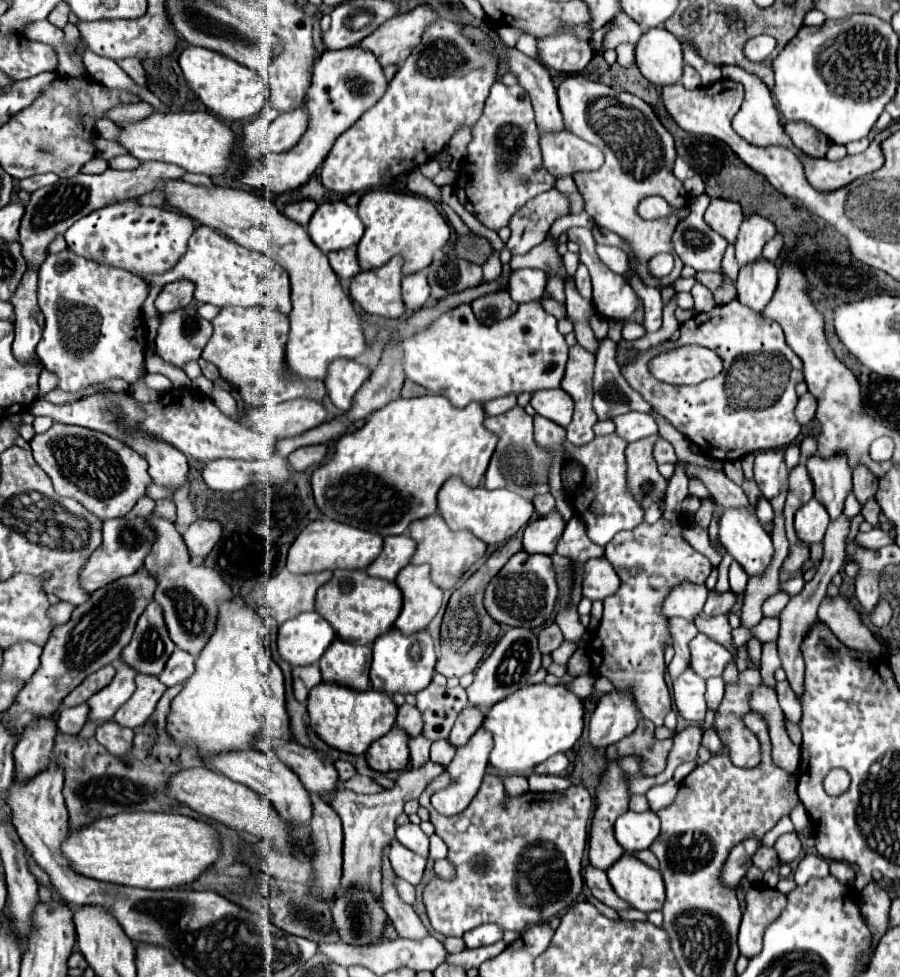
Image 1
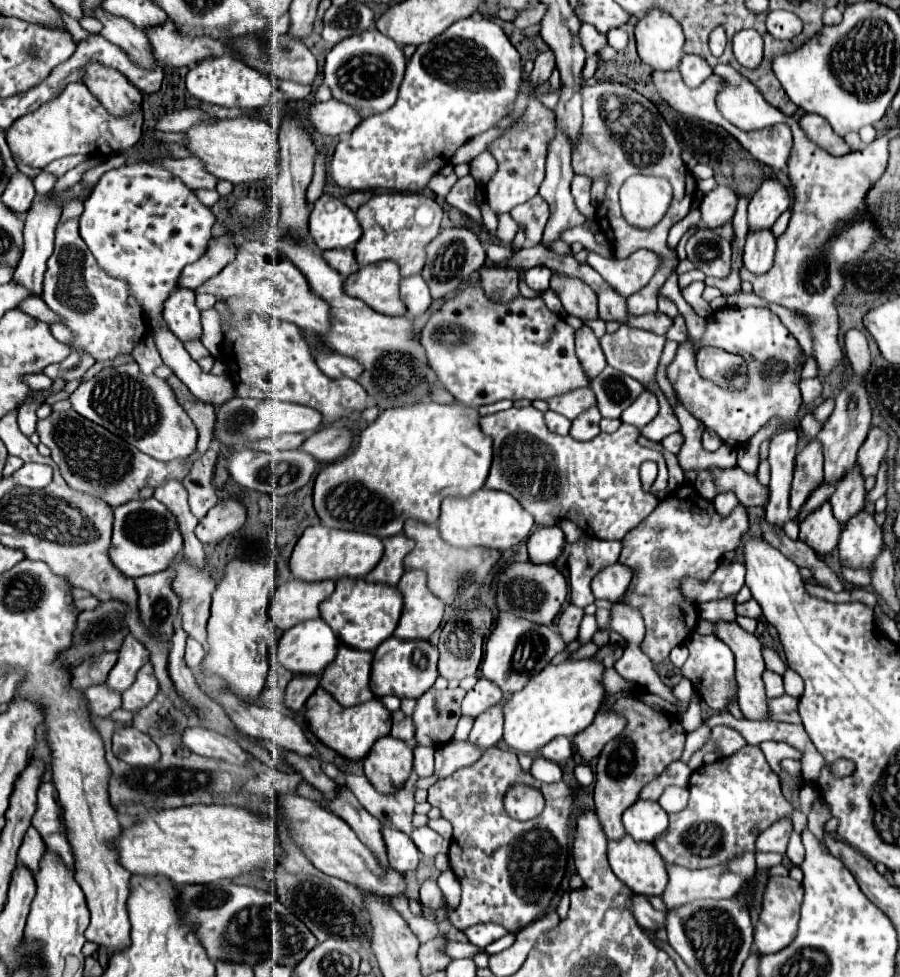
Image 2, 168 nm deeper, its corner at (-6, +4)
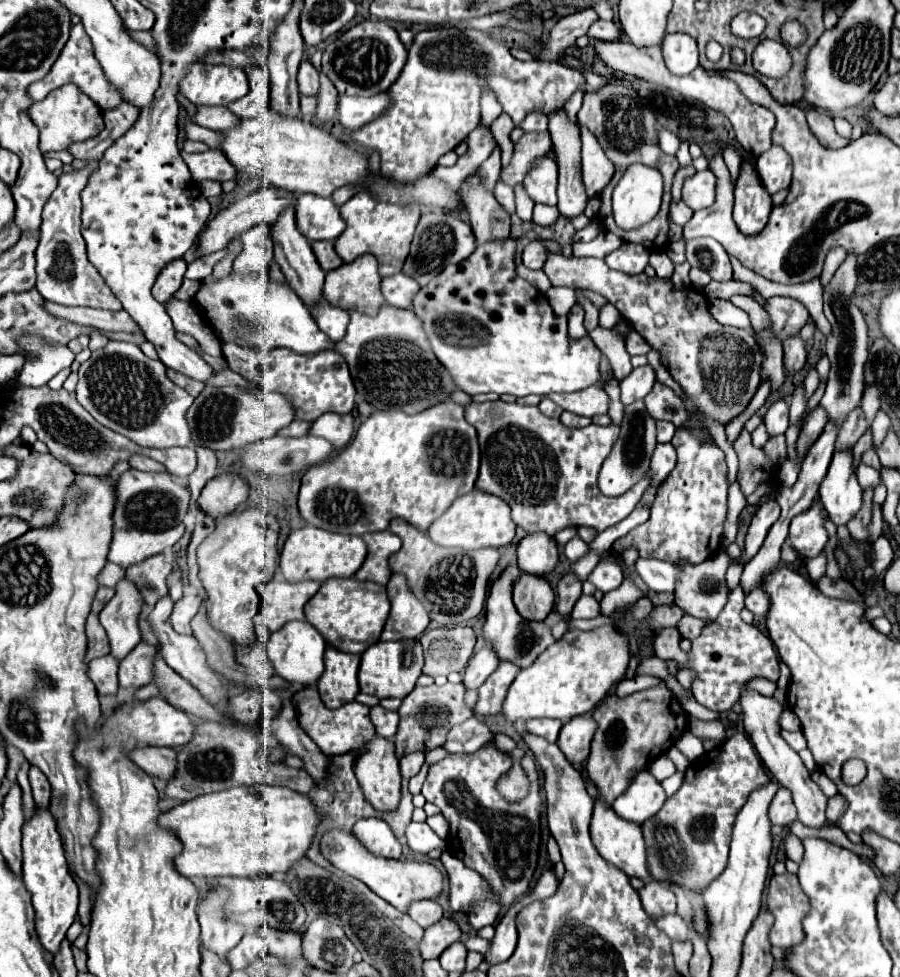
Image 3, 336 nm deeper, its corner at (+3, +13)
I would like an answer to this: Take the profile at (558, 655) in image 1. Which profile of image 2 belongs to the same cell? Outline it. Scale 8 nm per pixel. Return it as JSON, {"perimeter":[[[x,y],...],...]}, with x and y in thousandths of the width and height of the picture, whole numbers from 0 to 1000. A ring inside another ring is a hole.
{"perimeter":[[[651,629],[647,634],[647,640],[644,640],[644,648],[642,648],[642,654],[647,658],[653,658],[658,654],[658,650],[662,648],[664,644],[664,638],[662,638],[662,629]]]}

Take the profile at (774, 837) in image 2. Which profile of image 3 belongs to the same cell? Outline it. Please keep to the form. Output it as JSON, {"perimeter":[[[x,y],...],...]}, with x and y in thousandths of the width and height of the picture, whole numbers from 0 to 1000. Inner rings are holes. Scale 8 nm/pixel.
{"perimeter":[[[868,807],[861,813],[861,819],[857,819],[854,825],[854,839],[859,845],[874,845],[886,837],[886,829],[879,817],[879,811],[874,807]]]}

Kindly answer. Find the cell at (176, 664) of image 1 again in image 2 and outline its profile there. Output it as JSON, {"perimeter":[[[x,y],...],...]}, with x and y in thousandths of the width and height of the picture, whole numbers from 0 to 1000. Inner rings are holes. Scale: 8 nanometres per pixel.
{"perimeter":[[[209,652],[209,656],[207,656],[207,670],[204,670],[209,683],[211,683],[213,687],[222,685],[222,679],[224,679],[227,672],[229,672],[229,666],[224,664],[224,660],[222,660],[218,654]]]}

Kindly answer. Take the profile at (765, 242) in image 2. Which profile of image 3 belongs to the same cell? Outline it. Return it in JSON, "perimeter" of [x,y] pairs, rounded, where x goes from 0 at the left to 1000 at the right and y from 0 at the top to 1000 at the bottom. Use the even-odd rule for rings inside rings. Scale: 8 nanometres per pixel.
{"perimeter":[[[826,168],[823,178],[817,190],[817,213],[814,213],[814,225],[823,240],[839,242],[843,240],[857,217],[857,201],[848,190],[843,190],[841,176],[837,170]]]}

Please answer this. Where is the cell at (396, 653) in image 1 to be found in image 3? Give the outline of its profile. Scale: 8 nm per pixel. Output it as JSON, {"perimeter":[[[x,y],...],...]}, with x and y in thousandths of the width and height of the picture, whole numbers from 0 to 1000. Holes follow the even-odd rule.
{"perimeter":[[[421,655],[401,669],[399,682],[399,704],[406,710],[419,714],[450,714],[459,704],[470,686],[470,663],[461,655],[450,657],[426,657]]]}

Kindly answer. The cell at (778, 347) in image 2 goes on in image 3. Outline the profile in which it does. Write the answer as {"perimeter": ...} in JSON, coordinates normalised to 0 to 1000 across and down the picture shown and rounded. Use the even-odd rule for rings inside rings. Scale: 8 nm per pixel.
{"perimeter":[[[859,303],[850,309],[848,315],[854,321],[854,338],[866,348],[888,342],[888,338],[894,334],[899,323],[897,315],[881,305]]]}

